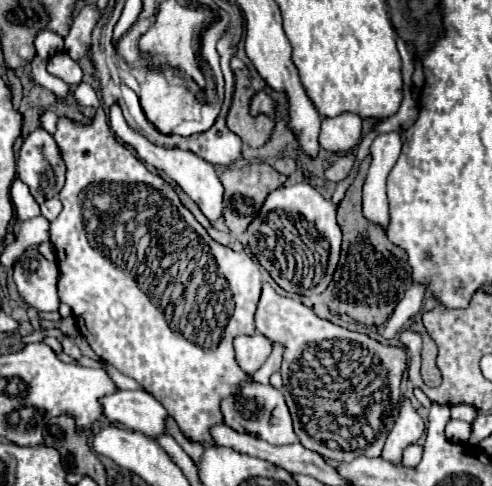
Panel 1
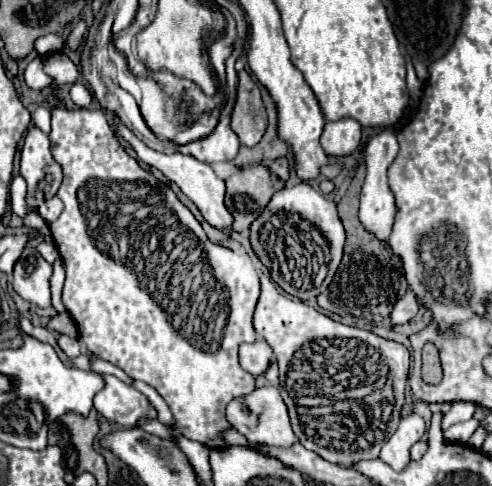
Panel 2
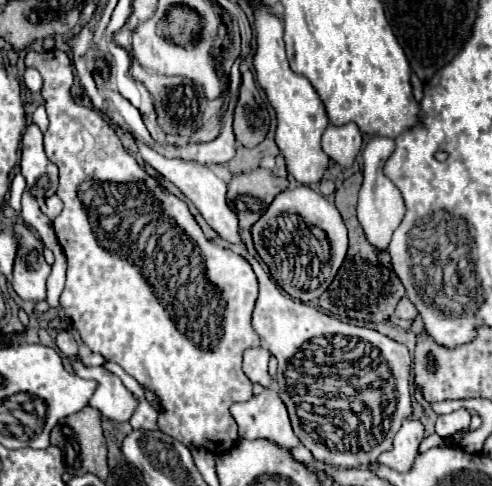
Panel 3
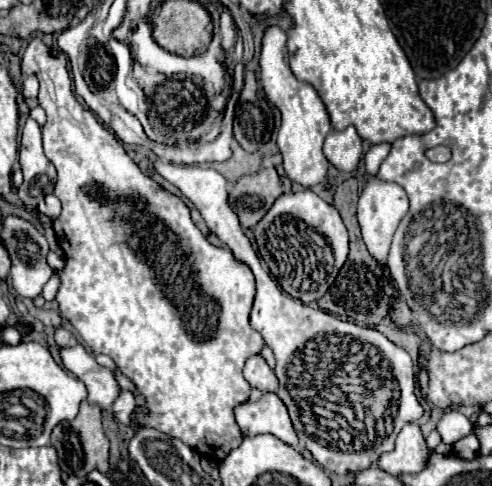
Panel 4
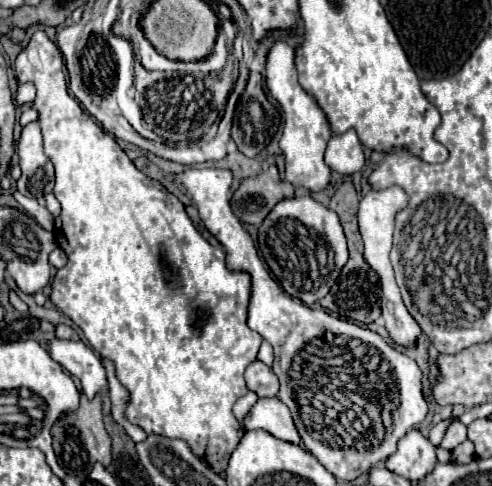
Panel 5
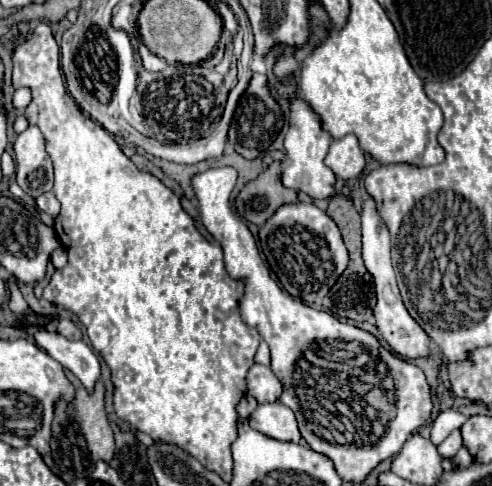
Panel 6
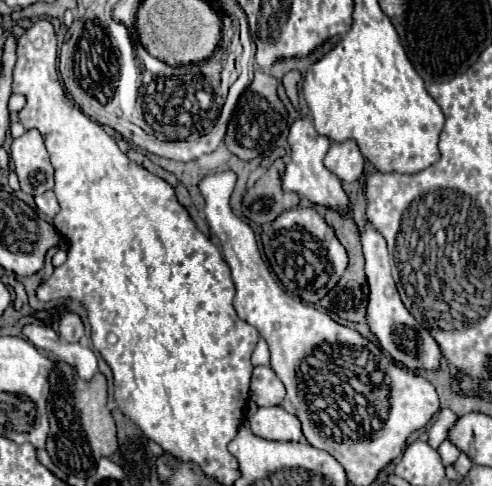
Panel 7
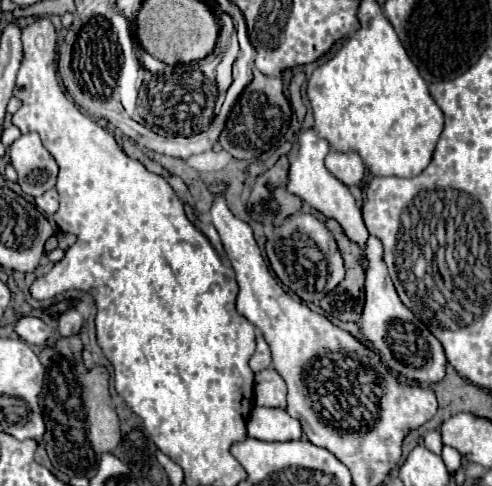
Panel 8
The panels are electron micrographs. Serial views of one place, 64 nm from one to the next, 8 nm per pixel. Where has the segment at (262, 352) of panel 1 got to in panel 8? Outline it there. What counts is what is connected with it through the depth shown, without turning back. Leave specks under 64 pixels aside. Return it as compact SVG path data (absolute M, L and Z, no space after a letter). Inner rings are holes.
M266 368L256 374L254 380L254 402L256 406L286 408L286 384L274 368Z

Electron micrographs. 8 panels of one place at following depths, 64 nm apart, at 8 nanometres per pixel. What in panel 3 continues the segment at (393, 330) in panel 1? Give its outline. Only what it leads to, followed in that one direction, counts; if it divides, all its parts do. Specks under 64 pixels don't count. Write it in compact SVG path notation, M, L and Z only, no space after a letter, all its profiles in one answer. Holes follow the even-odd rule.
M402 298L402 300L398 302L398 308L396 308L396 314L398 314L400 318L408 320L408 318L414 318L414 316L416 316L416 308L412 306L412 302L410 302L408 298Z

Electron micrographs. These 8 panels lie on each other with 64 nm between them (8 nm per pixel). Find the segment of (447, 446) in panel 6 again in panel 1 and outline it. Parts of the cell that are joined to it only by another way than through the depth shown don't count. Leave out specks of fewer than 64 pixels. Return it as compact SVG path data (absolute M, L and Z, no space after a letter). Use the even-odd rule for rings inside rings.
M454 404L454 406L450 406L450 420L472 422L474 418L476 418L476 408L472 408L468 404Z

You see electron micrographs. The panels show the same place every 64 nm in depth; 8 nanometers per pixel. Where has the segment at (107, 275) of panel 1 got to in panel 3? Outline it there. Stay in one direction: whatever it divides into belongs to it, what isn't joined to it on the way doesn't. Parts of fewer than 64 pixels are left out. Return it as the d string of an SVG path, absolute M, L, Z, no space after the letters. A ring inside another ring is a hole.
M28 48L24 64L26 68L36 68L44 80L42 98L50 120L48 130L44 132L44 150L48 160L58 166L60 186L56 194L64 202L62 214L52 222L56 238L68 260L66 286L60 296L60 306L64 310L64 316L78 330L79 354L85 354L85 351L98 352L106 360L120 364L132 378L138 380L138 384L150 388L160 402L158 428L164 434L180 440L186 446L202 446L212 454L228 452L228 448L238 442L238 428L236 420L232 420L230 406L234 402L250 400L252 396L252 382L242 372L242 356L246 348L260 346L260 336L250 324L250 314L258 296L258 282L252 266L230 248L212 244L202 234L186 202L166 192L138 166L138 162L124 150L120 138L104 120L104 116L94 108L86 108L74 102L71 92L74 72L68 54L60 50L38 52L34 48ZM100 202L112 204L114 212L110 216L102 216ZM122 212L124 216L128 214L130 220L134 220L132 212L140 212L136 216L138 230L134 240L134 228L118 230L112 220L112 216ZM106 218L110 220L110 228L102 230L98 222ZM216 318L222 318L222 336L214 346Z

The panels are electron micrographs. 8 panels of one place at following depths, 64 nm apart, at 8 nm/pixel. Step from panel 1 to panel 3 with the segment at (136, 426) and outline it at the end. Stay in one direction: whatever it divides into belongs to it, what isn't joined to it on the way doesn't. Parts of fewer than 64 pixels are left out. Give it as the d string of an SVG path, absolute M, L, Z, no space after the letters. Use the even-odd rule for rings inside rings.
M80 354L70 356L70 364L78 376L84 376L86 380L96 380L96 392L90 398L90 406L98 408L106 418L116 422L128 422L136 400L134 396L124 388L120 378L116 378L110 370L102 366L86 366L80 358Z

